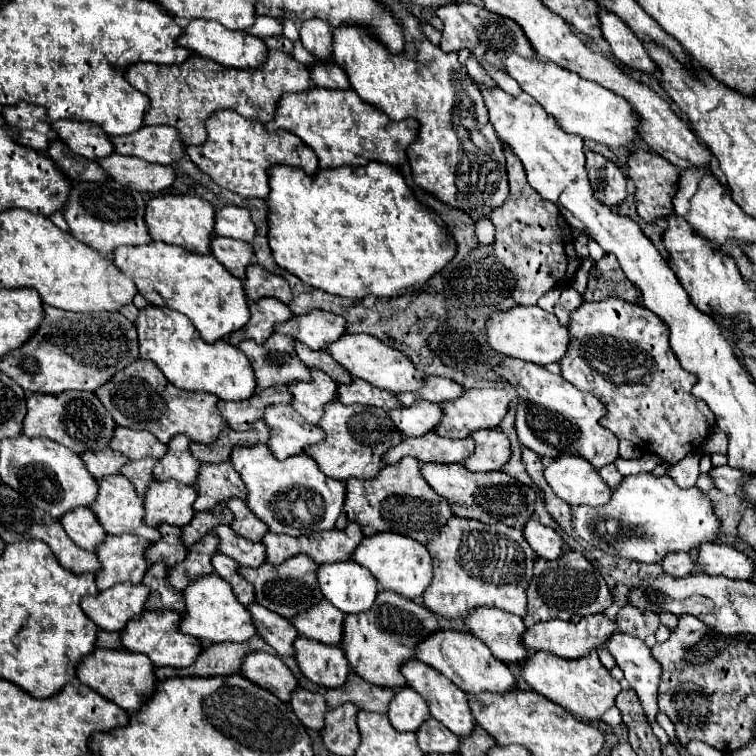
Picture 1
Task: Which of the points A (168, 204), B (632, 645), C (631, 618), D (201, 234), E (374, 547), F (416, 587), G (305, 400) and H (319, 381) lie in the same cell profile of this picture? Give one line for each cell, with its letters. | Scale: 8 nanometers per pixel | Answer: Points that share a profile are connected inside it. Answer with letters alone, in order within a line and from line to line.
A D
B
C
E F
G H

